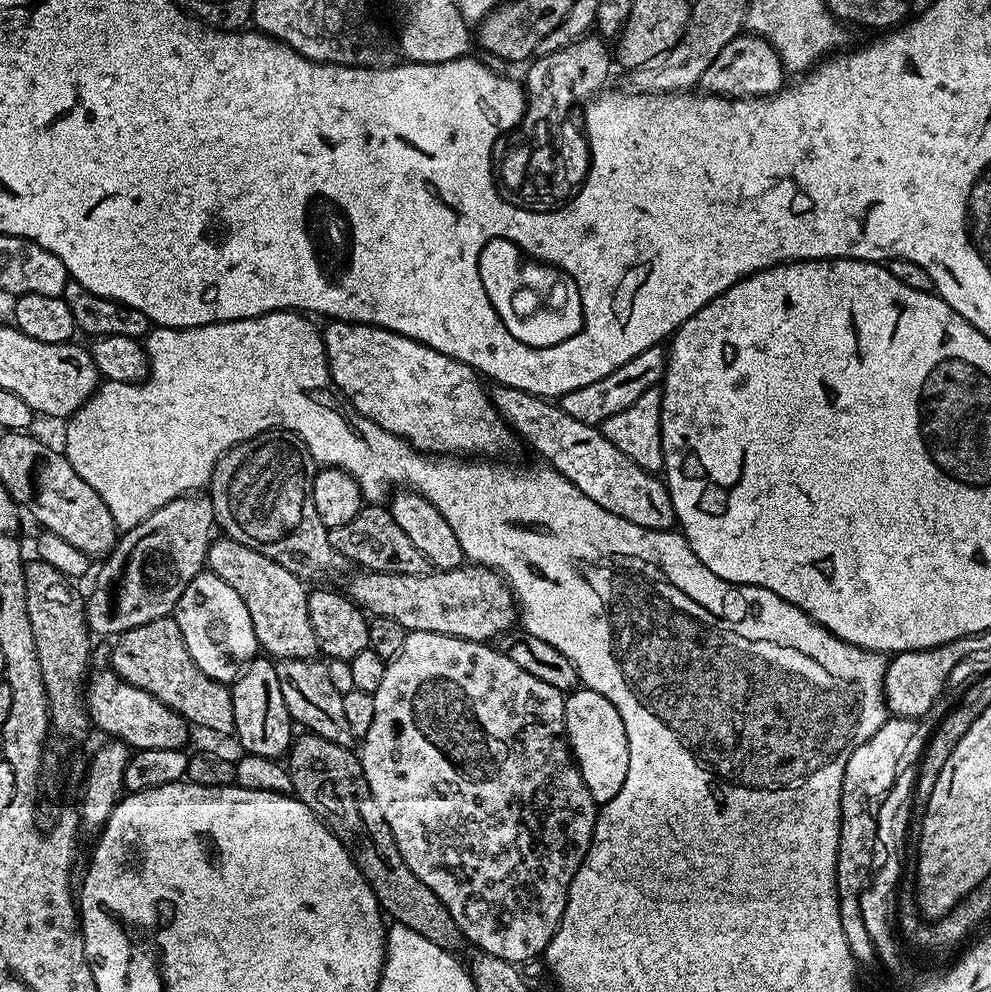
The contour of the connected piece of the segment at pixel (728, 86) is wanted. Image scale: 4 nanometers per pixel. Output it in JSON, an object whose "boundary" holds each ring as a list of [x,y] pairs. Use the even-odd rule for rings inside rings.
{"boundary":[[[741,34],[722,46],[722,54],[710,62],[706,74],[702,74],[699,87],[705,93],[729,98],[772,96],[785,87],[784,77],[784,64],[771,42],[760,36]]]}

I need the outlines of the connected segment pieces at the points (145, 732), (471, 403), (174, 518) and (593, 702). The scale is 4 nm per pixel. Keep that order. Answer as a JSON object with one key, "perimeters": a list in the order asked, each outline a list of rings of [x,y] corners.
{"perimeters":[[[[105,670],[94,676],[86,684],[86,703],[91,723],[108,732],[104,734],[124,741],[132,750],[184,748],[187,745],[190,725],[173,708],[154,698],[154,694],[126,682],[117,672]]],[[[332,320],[329,328],[323,329],[324,349],[326,350],[326,358],[328,359],[328,369],[332,371],[332,382],[339,392],[343,392],[347,403],[351,405],[355,411],[360,412],[366,418],[370,418],[372,422],[378,426],[382,426],[382,430],[386,430],[390,434],[400,436],[411,444],[417,452],[425,454],[435,454],[440,458],[468,458],[473,454],[492,454],[488,452],[500,452],[503,448],[508,448],[514,441],[513,433],[507,424],[501,420],[496,408],[492,405],[492,397],[487,387],[483,388],[481,377],[470,366],[466,366],[462,362],[458,362],[454,358],[450,358],[446,354],[442,354],[438,350],[434,350],[430,346],[426,346],[417,340],[406,338],[397,332],[391,332],[385,328],[376,328],[372,324],[352,324],[348,320]]],[[[189,494],[186,496],[179,496],[174,498],[170,502],[166,502],[166,506],[162,506],[158,510],[154,510],[146,517],[142,522],[138,522],[138,526],[127,529],[117,539],[115,548],[108,553],[106,559],[103,561],[104,564],[100,568],[100,573],[96,576],[96,585],[92,588],[92,593],[87,593],[86,596],[86,611],[88,614],[88,631],[89,633],[95,634],[96,632],[100,636],[109,636],[109,638],[115,638],[120,633],[130,630],[131,628],[137,628],[142,626],[146,622],[154,622],[158,618],[163,616],[172,616],[176,611],[176,603],[178,598],[182,598],[182,590],[186,590],[186,586],[190,586],[190,582],[194,579],[199,572],[205,571],[208,562],[208,547],[212,545],[214,539],[214,533],[212,528],[216,524],[216,515],[212,509],[212,501],[207,495],[204,494]]],[[[583,686],[567,693],[564,702],[564,734],[568,737],[568,747],[572,749],[576,765],[580,767],[584,784],[595,798],[597,805],[602,806],[610,802],[610,798],[614,798],[614,794],[622,790],[622,782],[626,782],[626,770],[630,770],[630,746],[626,726],[622,726],[622,714],[618,714],[614,702]]]]}

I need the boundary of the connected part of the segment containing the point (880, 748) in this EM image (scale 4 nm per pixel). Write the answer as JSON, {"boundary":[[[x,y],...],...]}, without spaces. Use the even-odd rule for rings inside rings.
{"boundary":[[[892,716],[885,720],[882,727],[874,730],[870,739],[862,742],[862,746],[858,746],[854,754],[850,754],[850,762],[846,762],[846,774],[842,778],[836,889],[840,903],[842,931],[846,933],[850,954],[854,954],[854,958],[861,965],[874,960],[873,944],[863,924],[862,911],[859,910],[859,898],[860,892],[870,879],[870,869],[873,867],[872,851],[877,851],[878,848],[876,811],[905,763],[904,755],[907,754],[908,747],[916,736],[916,726],[918,726],[916,720],[907,720],[905,716]],[[868,867],[870,867],[869,870]]]}

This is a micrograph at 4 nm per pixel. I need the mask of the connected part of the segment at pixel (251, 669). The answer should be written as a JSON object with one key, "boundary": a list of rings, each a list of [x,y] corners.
{"boundary":[[[257,658],[244,665],[238,679],[232,681],[234,702],[235,739],[240,739],[243,751],[258,754],[262,758],[280,760],[287,757],[294,739],[294,721],[290,710],[286,710],[286,698],[282,698],[282,686],[278,682],[278,670],[268,658]]]}

